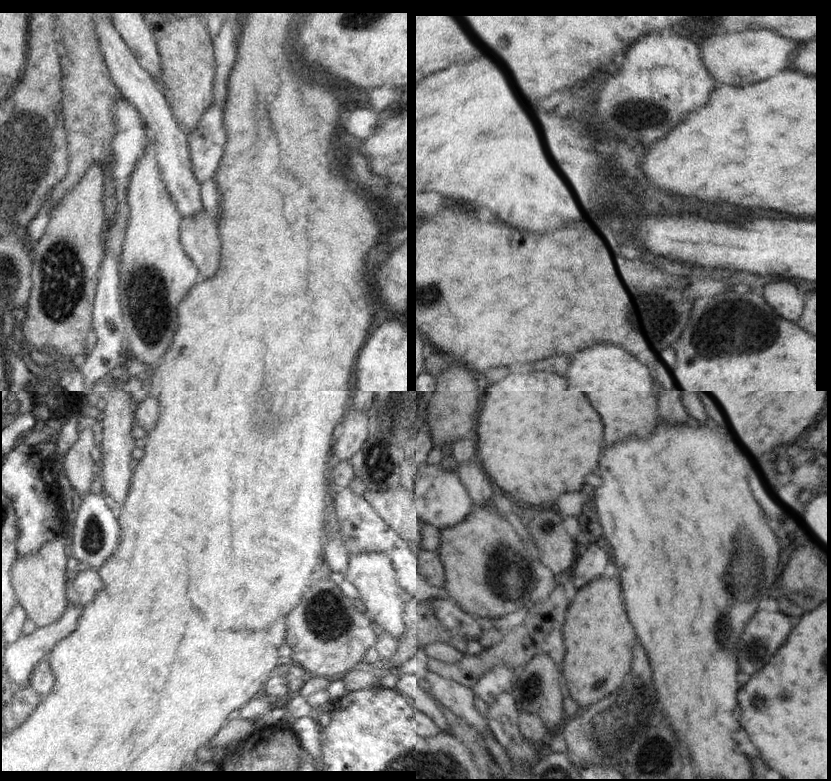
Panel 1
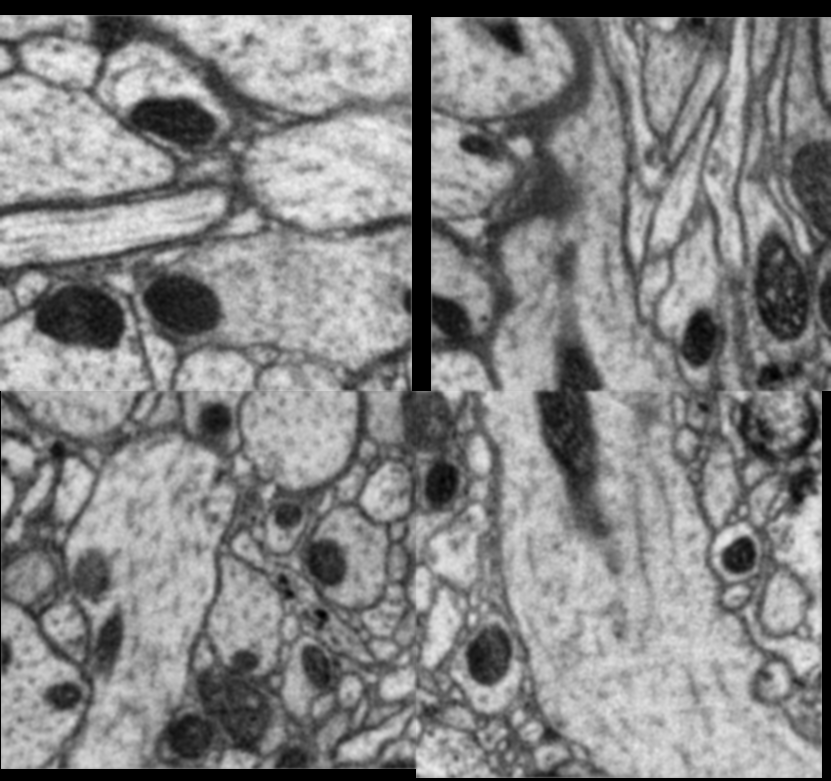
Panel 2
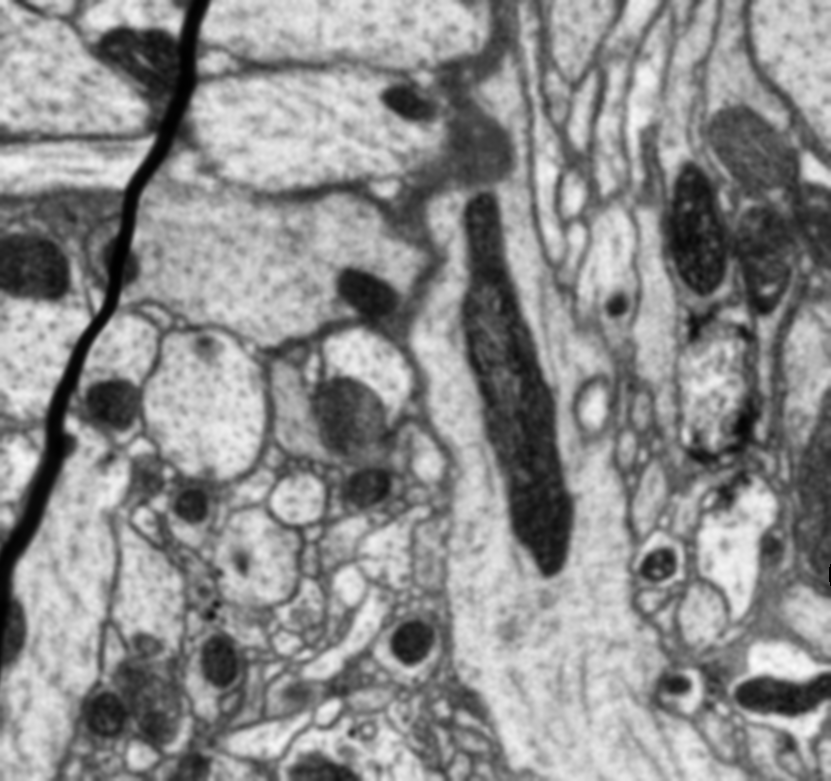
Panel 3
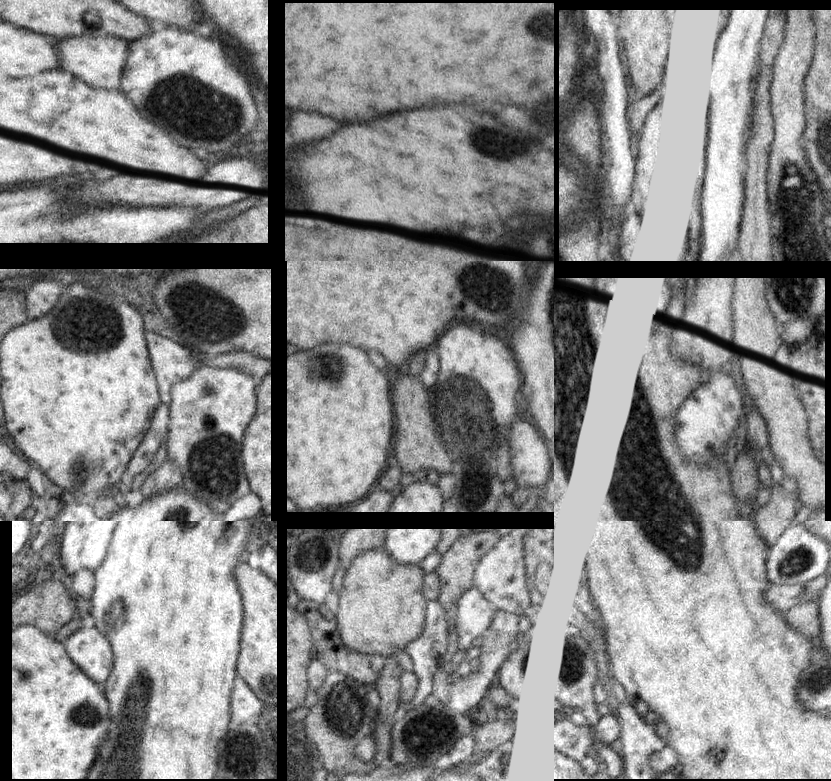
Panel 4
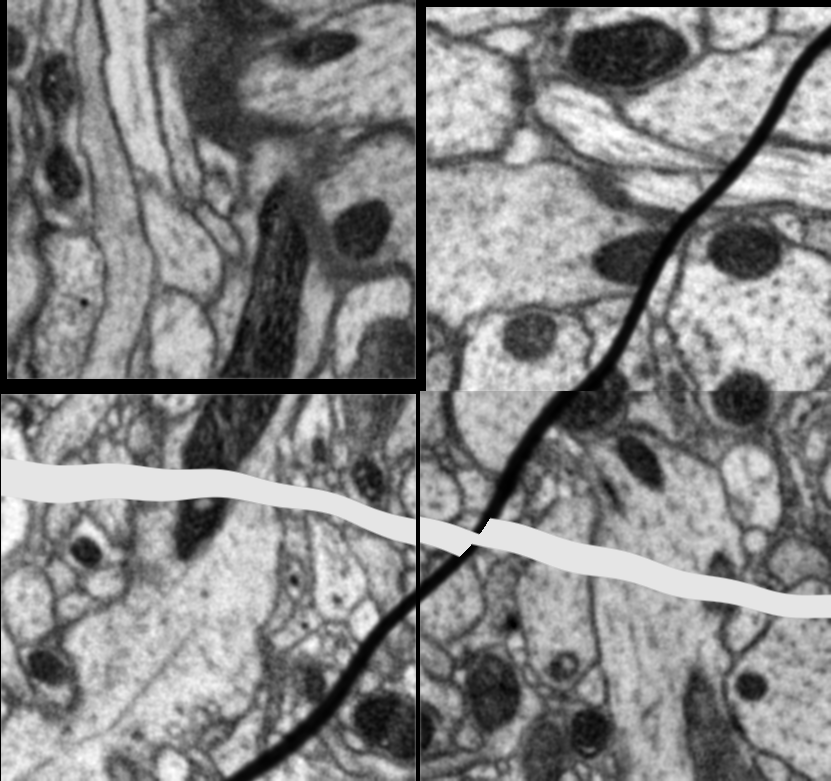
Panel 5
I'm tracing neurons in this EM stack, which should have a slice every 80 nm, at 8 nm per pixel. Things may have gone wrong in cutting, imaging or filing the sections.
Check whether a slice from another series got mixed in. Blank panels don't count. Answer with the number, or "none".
none

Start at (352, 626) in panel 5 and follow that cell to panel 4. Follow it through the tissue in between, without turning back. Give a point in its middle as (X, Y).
(476, 616)

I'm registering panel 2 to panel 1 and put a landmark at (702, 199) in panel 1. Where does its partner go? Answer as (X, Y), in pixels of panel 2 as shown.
(102, 191)

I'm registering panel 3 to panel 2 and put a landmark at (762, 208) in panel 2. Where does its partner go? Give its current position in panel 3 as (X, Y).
(680, 165)

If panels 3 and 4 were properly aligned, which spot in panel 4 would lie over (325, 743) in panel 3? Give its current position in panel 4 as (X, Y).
(458, 778)

